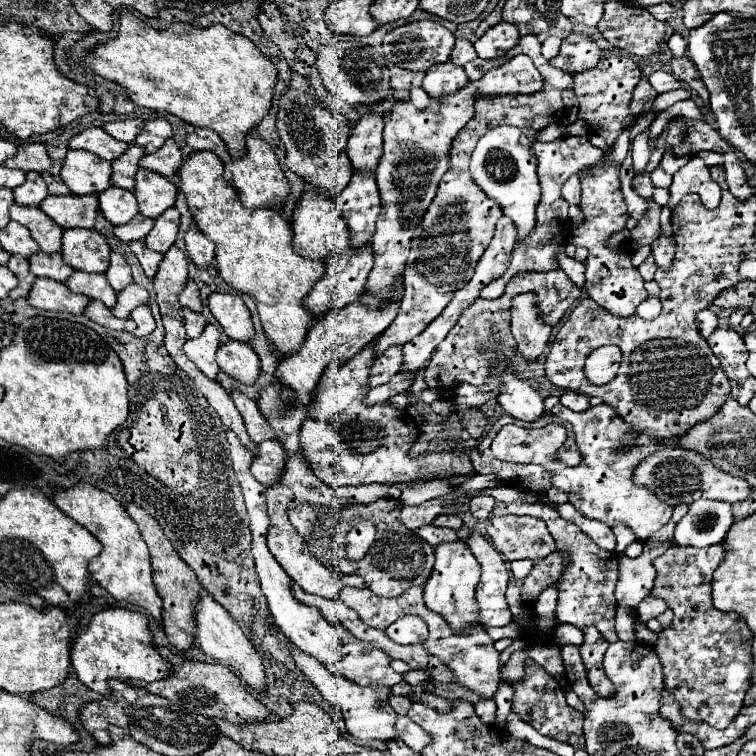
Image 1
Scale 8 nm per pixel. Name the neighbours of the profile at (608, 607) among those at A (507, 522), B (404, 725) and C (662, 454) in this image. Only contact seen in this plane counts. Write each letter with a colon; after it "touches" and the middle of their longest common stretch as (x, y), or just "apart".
A: touches (536, 518)
B: apart
C: apart

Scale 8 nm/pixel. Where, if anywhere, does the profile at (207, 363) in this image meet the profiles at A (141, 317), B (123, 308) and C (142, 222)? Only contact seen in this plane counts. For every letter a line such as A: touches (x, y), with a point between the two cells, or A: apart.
A: apart
B: apart
C: apart

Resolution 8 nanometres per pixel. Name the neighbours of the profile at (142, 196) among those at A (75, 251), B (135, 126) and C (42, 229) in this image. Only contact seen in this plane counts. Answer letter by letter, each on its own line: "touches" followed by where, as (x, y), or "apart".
A: apart
B: apart
C: apart

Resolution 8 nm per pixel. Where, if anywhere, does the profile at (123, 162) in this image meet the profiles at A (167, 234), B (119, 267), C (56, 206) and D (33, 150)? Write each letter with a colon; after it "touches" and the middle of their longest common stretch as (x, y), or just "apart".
A: apart
B: apart
C: apart
D: apart

